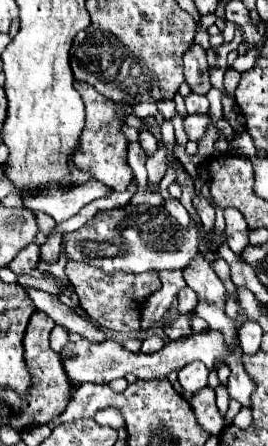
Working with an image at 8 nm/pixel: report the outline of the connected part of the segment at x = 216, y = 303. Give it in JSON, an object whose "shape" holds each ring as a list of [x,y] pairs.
{"shape":[[[195,257],[193,265],[189,265],[189,269],[183,269],[183,277],[199,299],[195,313],[205,319],[211,329],[221,329],[225,339],[233,337],[233,321],[225,315],[225,287],[211,265],[207,261],[201,261],[201,257]]]}

